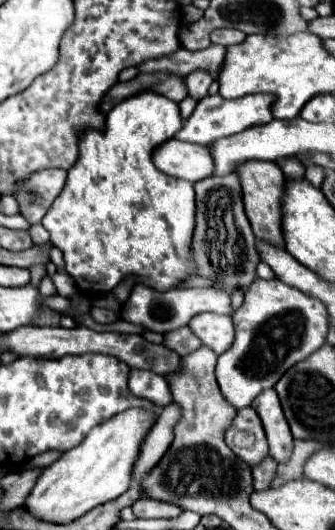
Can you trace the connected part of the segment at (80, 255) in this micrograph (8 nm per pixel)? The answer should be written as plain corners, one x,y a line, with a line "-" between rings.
141,93
137,97
129,97
127,101
115,105
109,111
107,121
105,121
105,131
89,129
87,133
81,135
81,139
79,139
79,159
77,159
75,167
71,171
67,171
69,177
67,177
65,189
53,201
51,209
47,211
47,215
41,221
45,225
45,229
51,233
51,243
63,251
65,271
77,281
77,287
79,287
81,293
99,295
99,293
105,293
105,291
113,291
129,275
135,275
137,277
137,283
147,285
147,287
151,287
155,291
167,291
167,289
181,287
181,283
187,281
195,273
195,265
191,265
191,237
193,237
193,231
195,231
195,191
193,191
193,183
187,183
187,181
175,179
175,177
167,177
165,173
161,173
153,165
153,149
157,149
165,141
173,139
175,133
181,127
183,127
183,119
179,115
179,107
177,107
175,101
171,101
167,97
161,97
157,93

